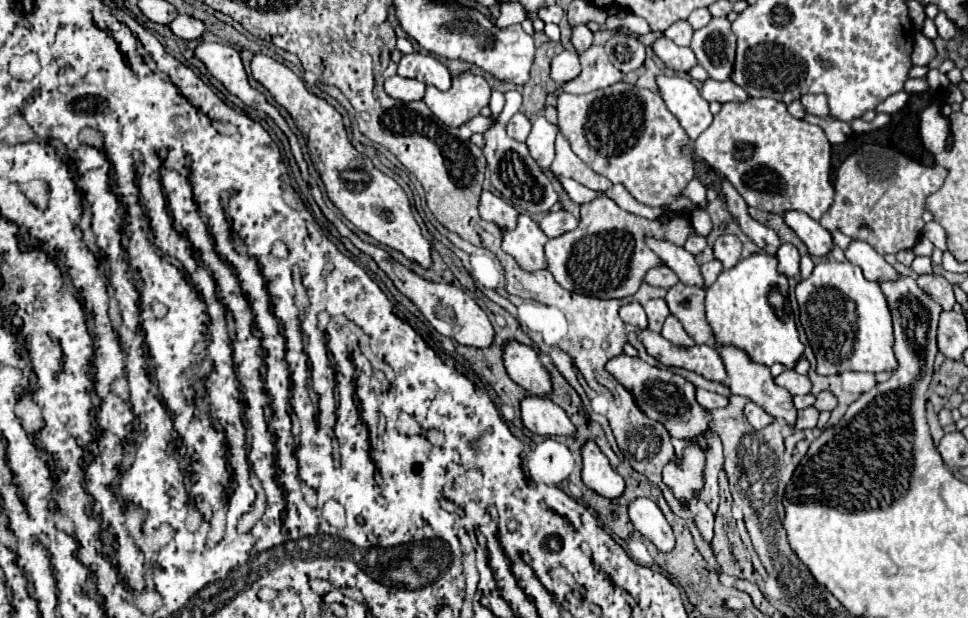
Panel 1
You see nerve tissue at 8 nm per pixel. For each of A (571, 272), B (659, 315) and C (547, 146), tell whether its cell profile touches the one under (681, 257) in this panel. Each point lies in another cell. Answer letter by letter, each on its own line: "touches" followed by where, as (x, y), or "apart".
A: touches (658, 238)
B: apart
C: apart

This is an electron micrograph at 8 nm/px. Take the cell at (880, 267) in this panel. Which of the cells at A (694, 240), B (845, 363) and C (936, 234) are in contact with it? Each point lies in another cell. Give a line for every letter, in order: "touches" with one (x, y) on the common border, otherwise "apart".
A: apart
B: touches (862, 272)
C: apart

